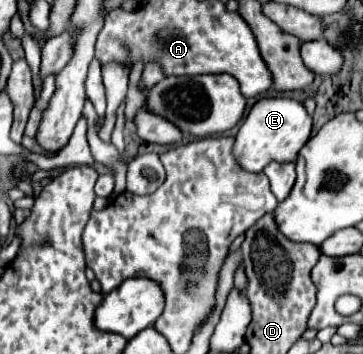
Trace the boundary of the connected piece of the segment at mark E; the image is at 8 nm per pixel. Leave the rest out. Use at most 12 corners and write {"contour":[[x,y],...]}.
{"contour":[[264,97],[236,135],[248,171],[294,163],[310,139],[302,103]]}

